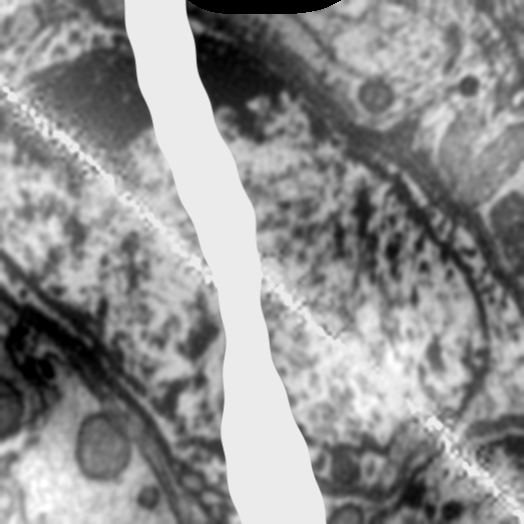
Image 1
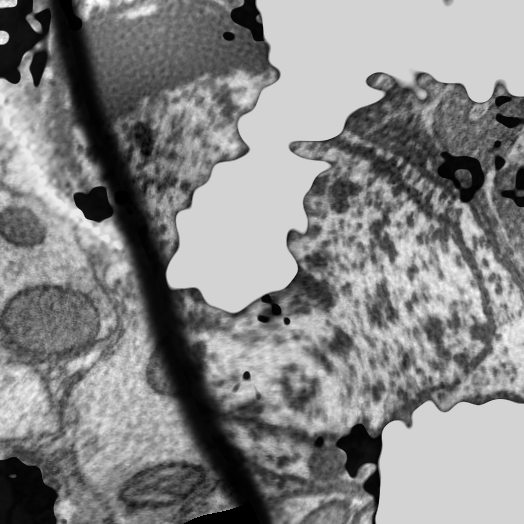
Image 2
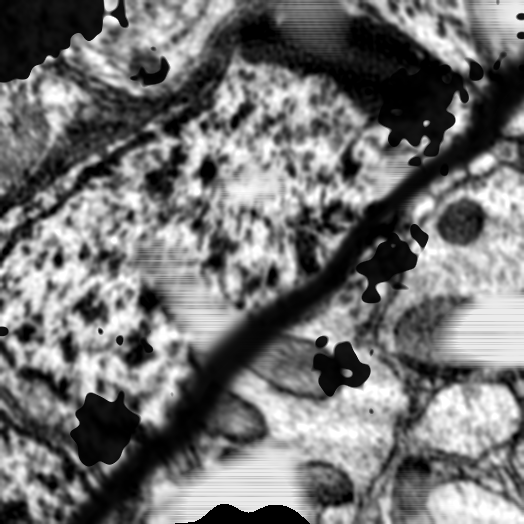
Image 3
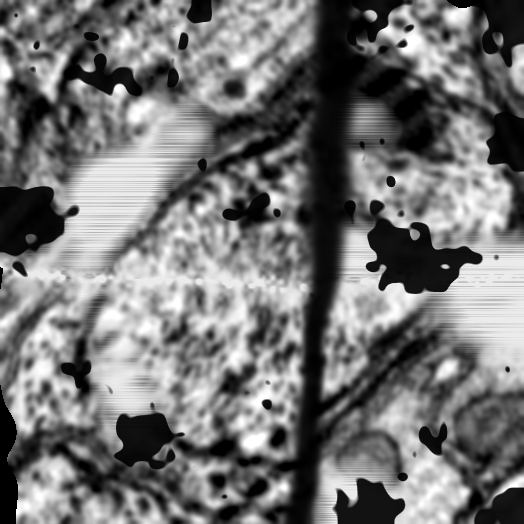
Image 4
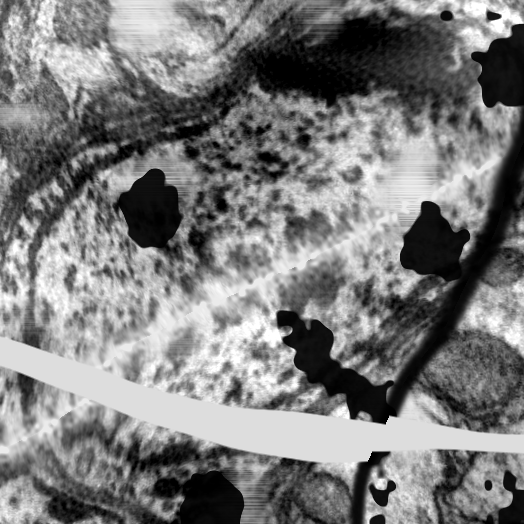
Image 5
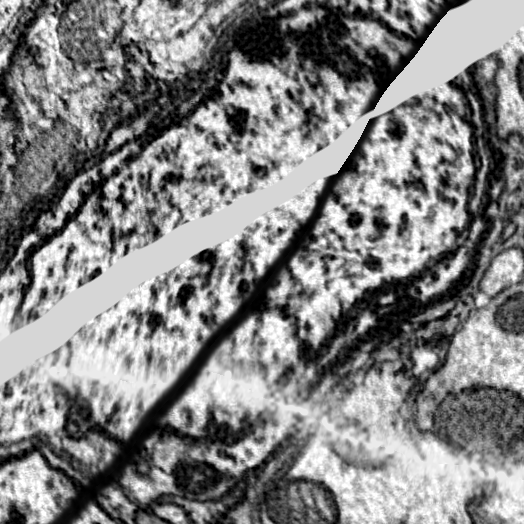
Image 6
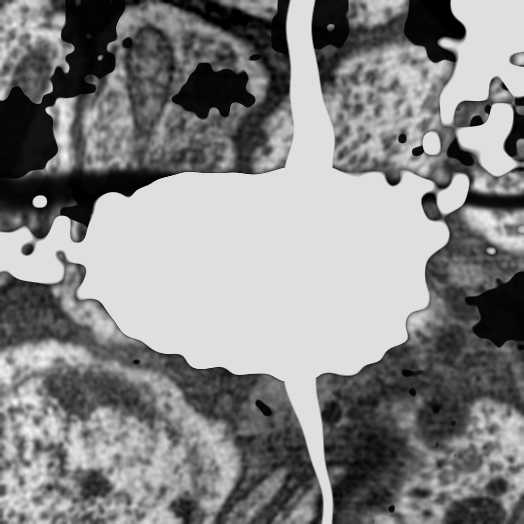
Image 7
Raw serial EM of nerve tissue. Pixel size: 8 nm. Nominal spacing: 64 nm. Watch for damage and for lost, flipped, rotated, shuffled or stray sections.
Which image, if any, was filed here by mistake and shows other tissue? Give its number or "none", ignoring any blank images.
7

